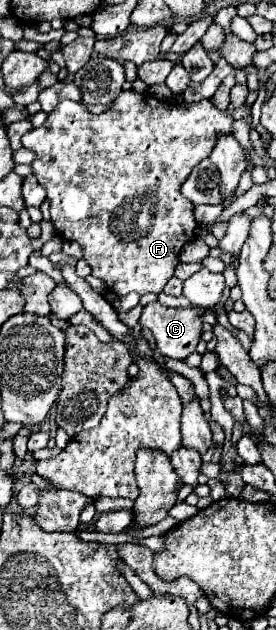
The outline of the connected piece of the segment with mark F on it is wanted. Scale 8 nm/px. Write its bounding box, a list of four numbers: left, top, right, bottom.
[21,90,233,296]

